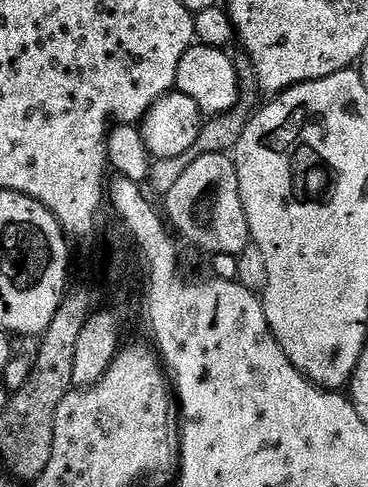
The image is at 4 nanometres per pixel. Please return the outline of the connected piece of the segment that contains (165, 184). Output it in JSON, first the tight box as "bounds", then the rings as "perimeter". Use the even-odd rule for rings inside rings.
{"bounds":[146,50,258,197],"perimeter":[[[236,50],[231,53],[232,63],[236,65],[236,77],[240,80],[240,97],[235,106],[229,112],[223,112],[217,116],[208,116],[200,125],[198,138],[194,138],[194,146],[175,158],[155,159],[151,166],[151,172],[146,181],[147,189],[160,194],[160,197],[167,197],[167,194],[174,188],[178,179],[182,178],[183,171],[193,162],[198,162],[206,154],[228,154],[235,149],[236,143],[242,138],[246,126],[252,121],[253,112],[257,111],[256,96],[258,97],[258,85],[256,75],[252,69],[250,58],[243,50]]]}

